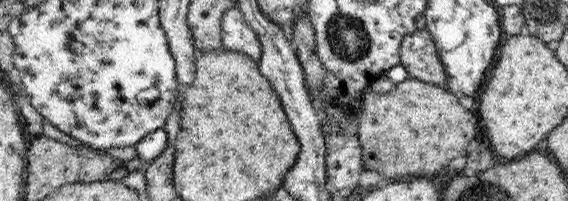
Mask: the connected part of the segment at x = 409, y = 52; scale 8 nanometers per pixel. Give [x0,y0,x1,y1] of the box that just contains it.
[401,28,447,88]

